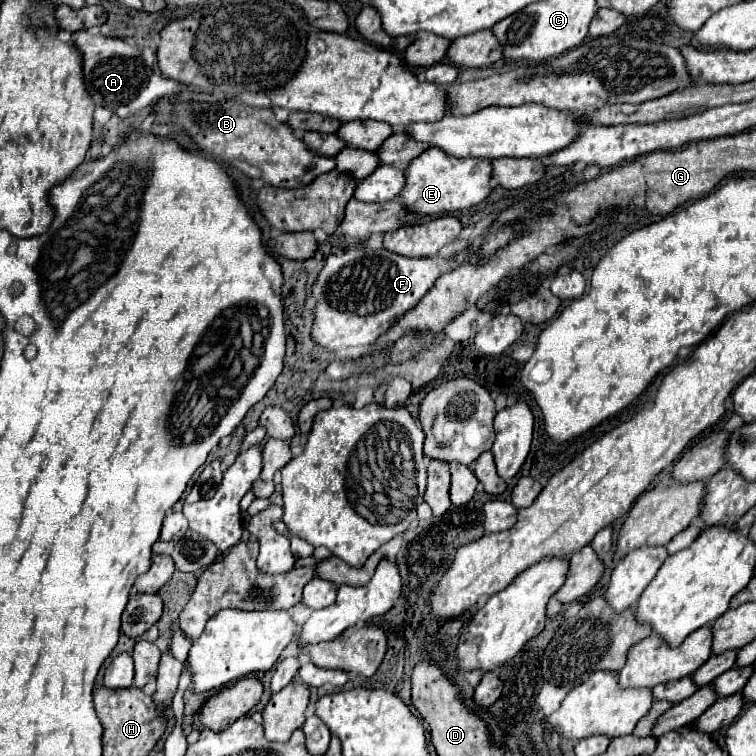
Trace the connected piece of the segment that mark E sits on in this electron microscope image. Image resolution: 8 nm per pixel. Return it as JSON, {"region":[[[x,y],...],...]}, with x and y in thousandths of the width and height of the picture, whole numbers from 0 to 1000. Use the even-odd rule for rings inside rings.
{"region":[[[563,197],[556,208],[545,210],[534,226],[537,242],[526,258],[526,266],[537,274],[540,282],[556,287],[587,284],[606,276],[619,276],[632,271],[648,258],[648,213],[635,213],[627,208],[603,210],[582,202],[582,197]]]}

